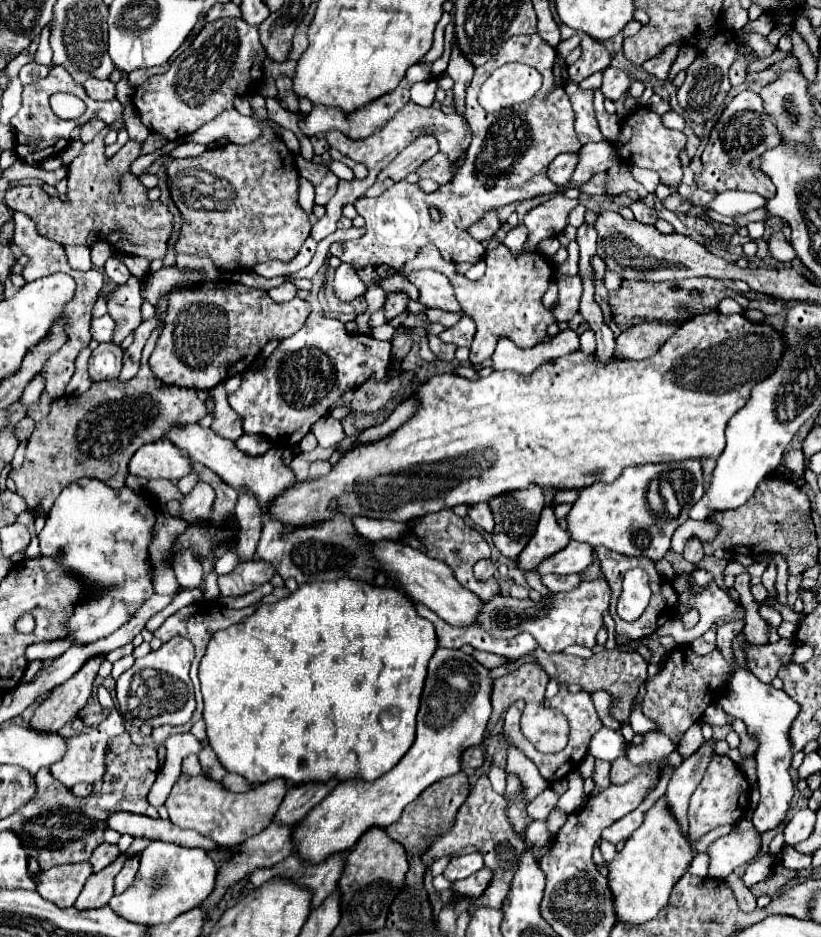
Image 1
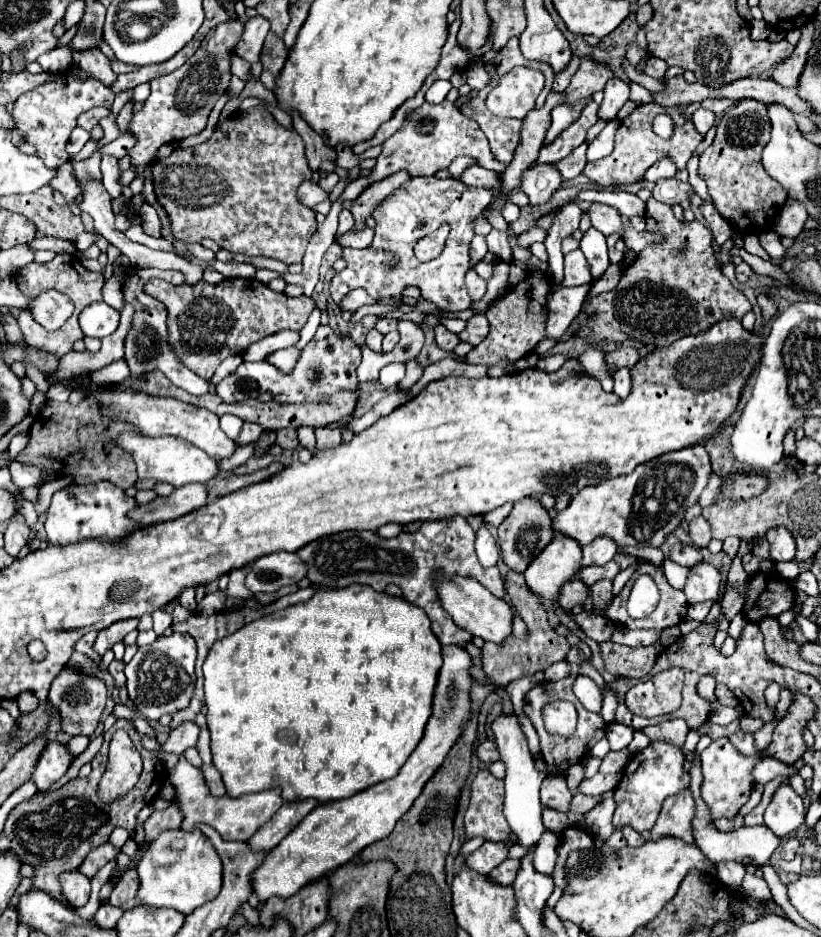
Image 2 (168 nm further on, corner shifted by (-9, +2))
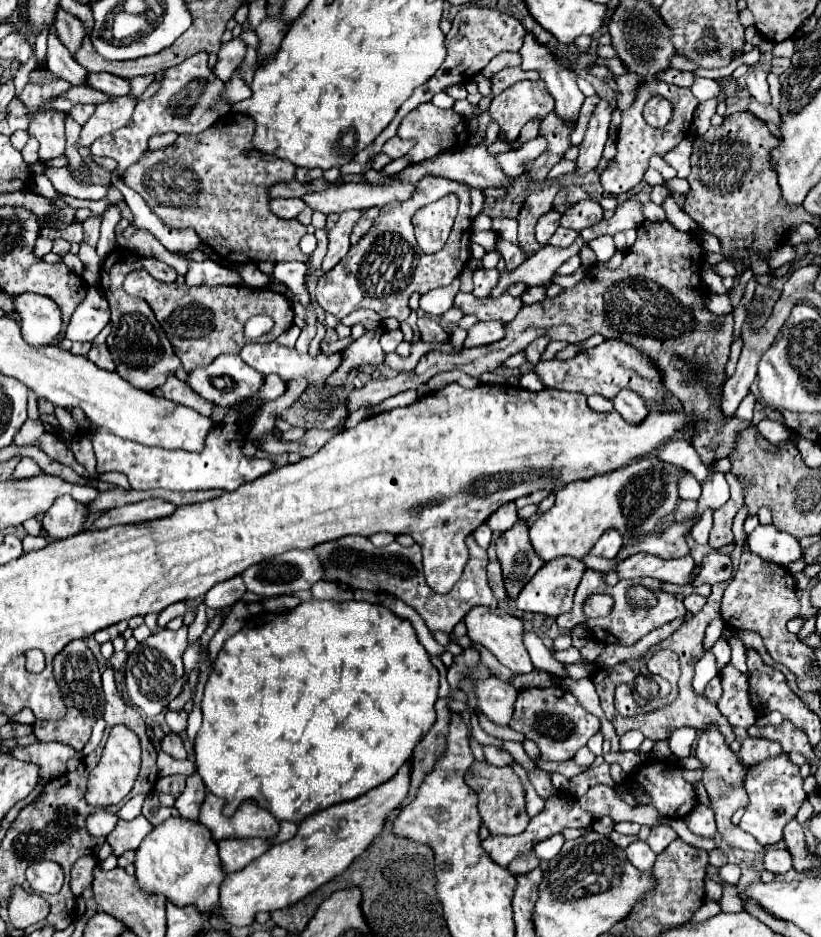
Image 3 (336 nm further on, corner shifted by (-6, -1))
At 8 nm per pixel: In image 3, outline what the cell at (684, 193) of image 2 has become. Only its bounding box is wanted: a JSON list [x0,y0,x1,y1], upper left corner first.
[581,199,643,243]

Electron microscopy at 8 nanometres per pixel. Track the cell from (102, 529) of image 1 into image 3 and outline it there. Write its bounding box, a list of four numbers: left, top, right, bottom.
[41,497,87,539]

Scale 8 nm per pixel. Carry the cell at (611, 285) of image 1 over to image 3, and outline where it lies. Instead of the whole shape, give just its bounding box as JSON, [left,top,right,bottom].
[587,235,615,261]

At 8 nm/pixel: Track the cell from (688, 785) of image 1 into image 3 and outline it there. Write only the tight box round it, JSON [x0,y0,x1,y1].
[647,825,677,853]

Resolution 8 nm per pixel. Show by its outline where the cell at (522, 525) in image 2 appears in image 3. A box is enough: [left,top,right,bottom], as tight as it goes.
[497,521,543,601]

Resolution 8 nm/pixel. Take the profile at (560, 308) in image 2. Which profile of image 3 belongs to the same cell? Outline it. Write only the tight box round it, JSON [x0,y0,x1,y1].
[525,337,549,365]

